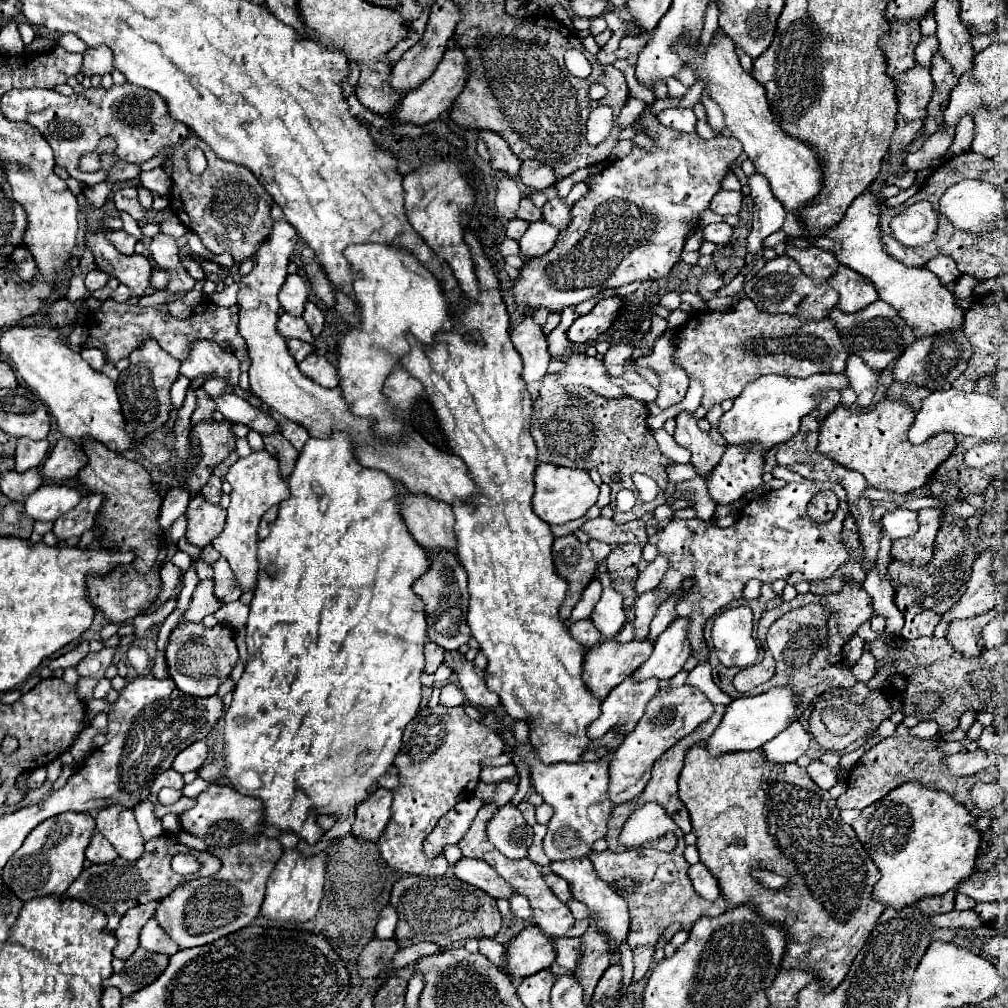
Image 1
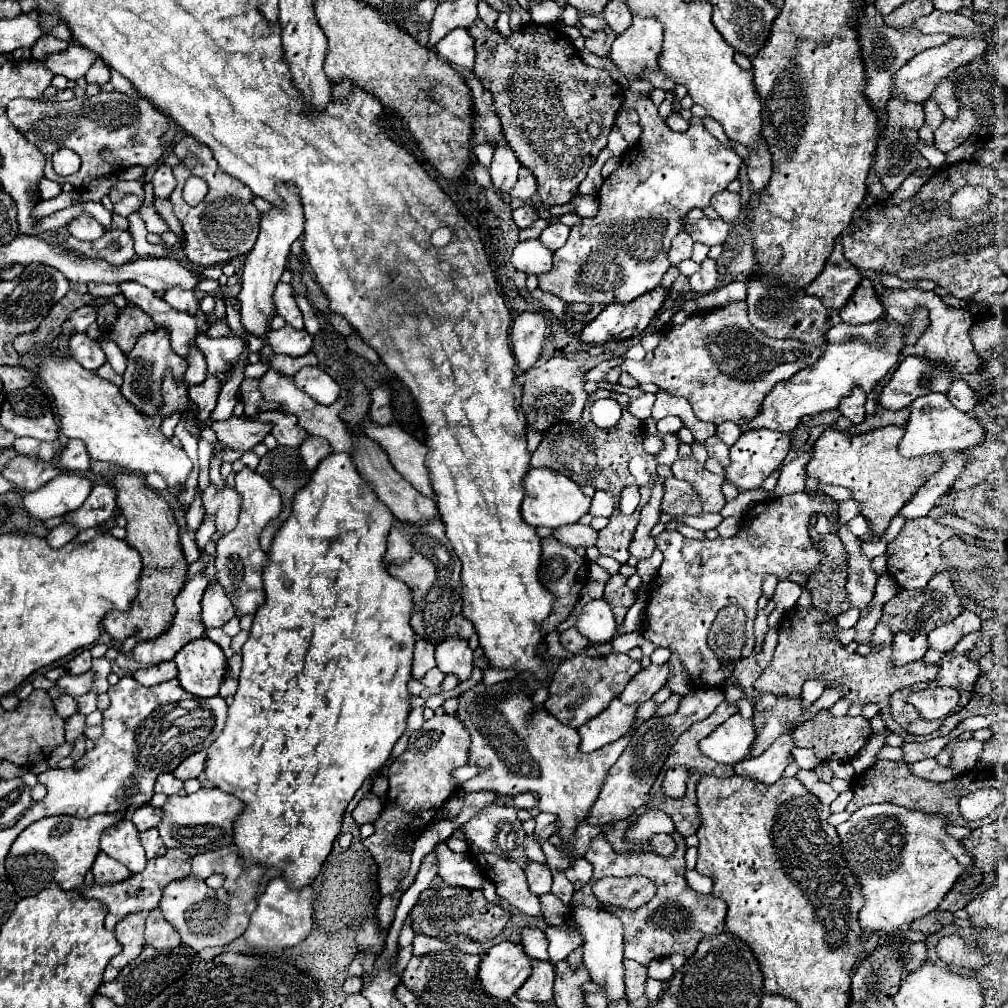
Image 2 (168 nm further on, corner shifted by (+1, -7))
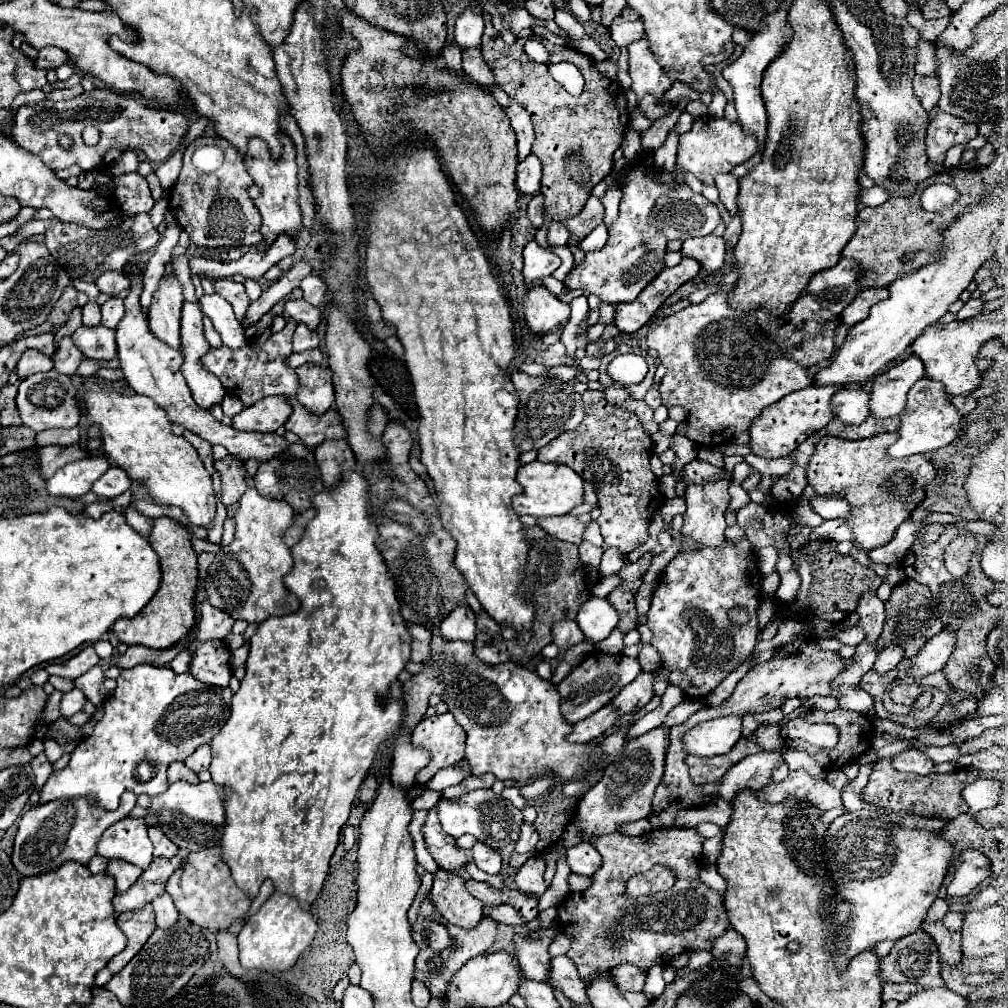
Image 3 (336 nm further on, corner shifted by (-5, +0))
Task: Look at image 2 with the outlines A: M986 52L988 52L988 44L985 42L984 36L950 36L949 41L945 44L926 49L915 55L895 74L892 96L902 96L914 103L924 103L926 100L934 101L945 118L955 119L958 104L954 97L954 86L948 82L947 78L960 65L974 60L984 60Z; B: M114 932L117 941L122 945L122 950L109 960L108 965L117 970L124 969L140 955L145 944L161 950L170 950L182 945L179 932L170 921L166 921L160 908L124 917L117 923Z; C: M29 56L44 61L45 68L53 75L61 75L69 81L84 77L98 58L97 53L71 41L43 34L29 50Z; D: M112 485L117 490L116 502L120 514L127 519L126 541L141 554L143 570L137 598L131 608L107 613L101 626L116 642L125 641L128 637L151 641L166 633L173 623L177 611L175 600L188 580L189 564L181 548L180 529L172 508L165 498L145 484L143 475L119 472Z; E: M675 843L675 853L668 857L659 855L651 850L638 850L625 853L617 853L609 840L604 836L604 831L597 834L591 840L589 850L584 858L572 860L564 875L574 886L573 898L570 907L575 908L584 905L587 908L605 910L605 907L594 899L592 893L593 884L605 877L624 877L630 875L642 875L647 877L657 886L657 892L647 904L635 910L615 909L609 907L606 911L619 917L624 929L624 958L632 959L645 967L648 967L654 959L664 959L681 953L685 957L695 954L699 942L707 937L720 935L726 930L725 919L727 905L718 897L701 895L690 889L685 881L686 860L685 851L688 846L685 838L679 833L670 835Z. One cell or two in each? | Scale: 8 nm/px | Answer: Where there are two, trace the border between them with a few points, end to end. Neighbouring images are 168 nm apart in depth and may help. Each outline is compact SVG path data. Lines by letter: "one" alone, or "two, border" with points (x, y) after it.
A: two, border (946, 79), (941, 79), (935, 85), (928, 95), (928, 99)
B: two, border (149, 912), (143, 930), (143, 938), (146, 943)
C: two, border (71, 42), (66, 49), (49, 54), (44, 60)
D: one
E: two, border (583, 858), (592, 867), (592, 874), (584, 884), (575, 890)

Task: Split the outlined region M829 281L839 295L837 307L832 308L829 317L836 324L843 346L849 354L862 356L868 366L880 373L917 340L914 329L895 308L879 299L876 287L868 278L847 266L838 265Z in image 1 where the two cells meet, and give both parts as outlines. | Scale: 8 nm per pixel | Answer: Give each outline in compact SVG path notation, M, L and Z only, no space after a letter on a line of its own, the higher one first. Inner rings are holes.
M838 265L829 281L832 288L838 292L837 308L841 312L862 310L879 299L876 287L872 282L847 266Z
M878 299L862 310L849 313L841 312L835 307L829 317L836 324L843 346L848 349L849 354L862 356L864 362L878 373L900 358L908 346L917 340L914 329L884 300Z

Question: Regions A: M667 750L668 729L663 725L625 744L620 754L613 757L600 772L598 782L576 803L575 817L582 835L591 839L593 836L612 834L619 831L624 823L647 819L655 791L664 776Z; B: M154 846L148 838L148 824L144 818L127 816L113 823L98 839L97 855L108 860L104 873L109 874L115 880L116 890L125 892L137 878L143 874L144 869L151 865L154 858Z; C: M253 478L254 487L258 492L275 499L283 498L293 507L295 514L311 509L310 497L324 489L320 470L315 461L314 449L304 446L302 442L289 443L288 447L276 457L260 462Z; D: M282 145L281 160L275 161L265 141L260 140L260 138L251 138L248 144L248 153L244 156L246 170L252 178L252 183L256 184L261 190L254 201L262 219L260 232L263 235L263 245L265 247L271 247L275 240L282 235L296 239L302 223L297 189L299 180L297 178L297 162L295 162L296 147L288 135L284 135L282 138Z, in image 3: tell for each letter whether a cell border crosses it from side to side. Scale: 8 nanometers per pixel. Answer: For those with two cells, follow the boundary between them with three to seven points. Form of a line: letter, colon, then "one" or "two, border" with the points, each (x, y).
A: one
B: two, border (108, 861), (117, 857), (143, 869)
C: one
D: one

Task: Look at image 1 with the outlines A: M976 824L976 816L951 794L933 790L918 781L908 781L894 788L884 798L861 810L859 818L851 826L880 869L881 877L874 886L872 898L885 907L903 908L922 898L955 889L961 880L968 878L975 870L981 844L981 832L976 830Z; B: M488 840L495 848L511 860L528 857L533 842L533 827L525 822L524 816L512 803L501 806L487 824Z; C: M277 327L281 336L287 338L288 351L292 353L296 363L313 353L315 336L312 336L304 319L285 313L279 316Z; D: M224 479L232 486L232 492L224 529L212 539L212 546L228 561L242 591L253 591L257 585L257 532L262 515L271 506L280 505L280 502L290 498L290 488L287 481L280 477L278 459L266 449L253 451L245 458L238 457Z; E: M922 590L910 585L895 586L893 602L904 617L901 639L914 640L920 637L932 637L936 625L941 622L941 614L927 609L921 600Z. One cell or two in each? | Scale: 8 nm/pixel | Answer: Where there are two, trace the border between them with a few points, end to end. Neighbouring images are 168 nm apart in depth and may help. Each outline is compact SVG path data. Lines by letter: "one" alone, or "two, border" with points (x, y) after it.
A: one
B: one
C: two, border (287, 339), (296, 338), (312, 344)
D: one
E: one

